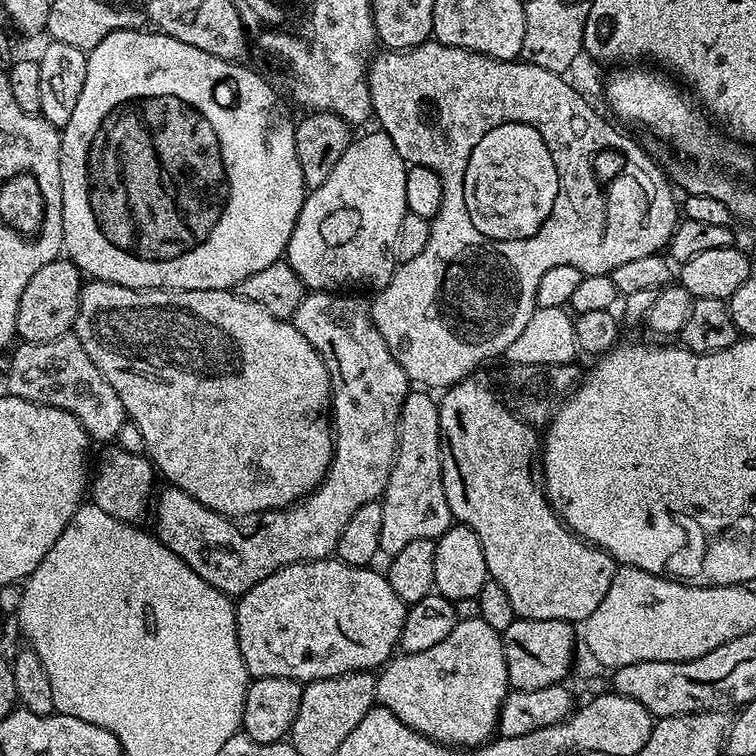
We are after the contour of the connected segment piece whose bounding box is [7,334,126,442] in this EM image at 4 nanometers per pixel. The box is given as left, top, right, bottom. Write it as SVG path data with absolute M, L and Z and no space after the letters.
M74 334L41 344L20 342L11 352L7 388L11 395L74 414L93 441L115 441L118 430L126 423L122 398L118 398L114 386L106 382L102 370L90 362L90 354L82 350L82 342L78 342Z

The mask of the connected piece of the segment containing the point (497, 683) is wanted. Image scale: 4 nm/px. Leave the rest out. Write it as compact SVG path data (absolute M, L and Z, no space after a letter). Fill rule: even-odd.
M462 620L456 623L454 630L450 630L450 634L446 634L446 638L442 638L442 642L430 646L430 650L393 655L376 676L375 703L402 718L406 726L426 738L445 746L471 750L493 739L500 723L500 707L509 691L501 633L481 620Z

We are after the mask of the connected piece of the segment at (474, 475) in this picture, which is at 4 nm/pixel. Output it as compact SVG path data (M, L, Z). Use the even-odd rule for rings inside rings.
M476 379L460 380L438 400L442 486L446 490L446 502L450 502L453 521L465 524L478 534L482 554L486 554L488 575L502 586L502 590L506 590L516 617L522 620L582 622L590 618L590 614L598 610L602 598L606 598L606 590L610 590L610 582L614 582L618 567L616 559L596 545L580 539L556 517L556 512L548 505L548 497L538 475L542 440L537 429L521 420L497 389L495 392L486 381Z

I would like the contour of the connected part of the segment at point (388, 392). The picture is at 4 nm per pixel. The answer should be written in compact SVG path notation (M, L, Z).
M336 290L326 292L309 291L302 298L298 310L290 323L300 331L302 338L318 350L332 383L332 407L330 420L334 425L332 461L328 472L320 483L304 499L291 504L289 508L275 508L272 512L261 512L255 517L253 528L239 528L231 516L223 516L190 498L182 490L168 486L165 492L155 497L156 528L154 535L167 544L186 566L190 566L199 576L206 578L210 586L228 596L239 598L246 590L258 586L262 578L274 574L291 564L308 564L312 560L327 560L335 553L338 538L346 530L346 522L361 507L375 504L383 497L390 470L396 462L396 439L400 433L400 411L402 402L410 391L410 381L406 370L398 366L394 354L386 346L378 326L372 320L369 301L356 294L341 294Z

